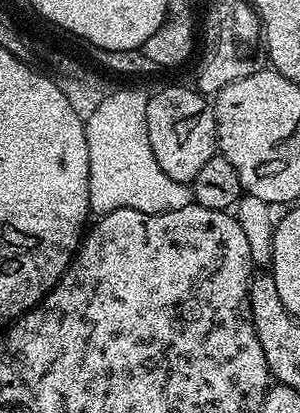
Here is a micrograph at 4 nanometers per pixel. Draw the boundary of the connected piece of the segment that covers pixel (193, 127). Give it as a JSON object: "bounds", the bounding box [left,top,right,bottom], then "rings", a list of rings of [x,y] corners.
{"bounds":[146,85,218,182],"rings":[[[168,85],[156,94],[153,92],[146,107],[146,131],[150,135],[150,147],[154,147],[158,167],[162,167],[162,171],[175,181],[192,182],[203,165],[218,153],[213,102],[192,87]]]}

